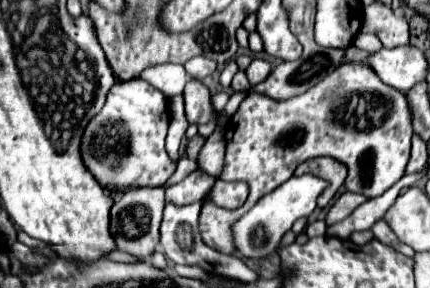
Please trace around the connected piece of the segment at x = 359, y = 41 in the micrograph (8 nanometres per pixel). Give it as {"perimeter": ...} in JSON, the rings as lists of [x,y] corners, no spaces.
{"perimeter":[[[359,32],[359,34],[355,36],[355,42],[353,42],[353,44],[355,44],[357,48],[369,50],[369,52],[381,48],[381,42],[379,42],[379,38],[375,38],[375,34],[363,34],[363,32]]]}

